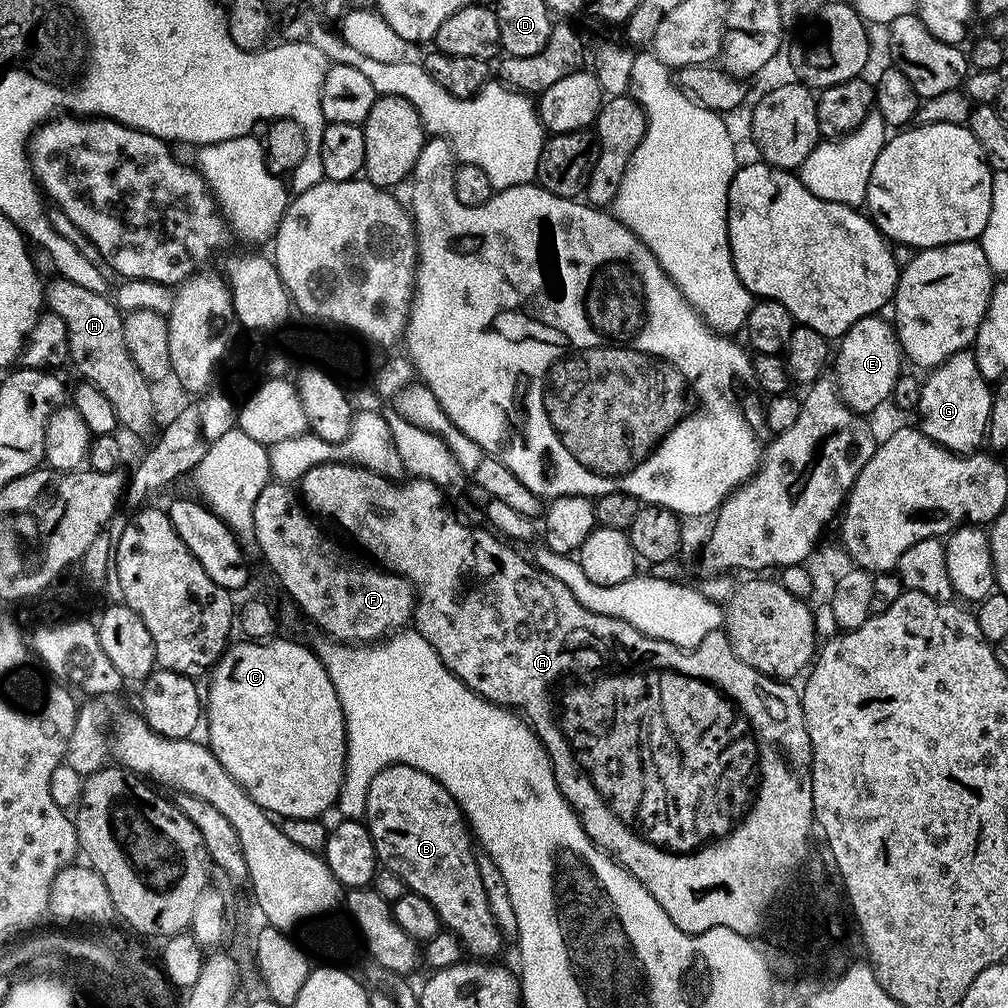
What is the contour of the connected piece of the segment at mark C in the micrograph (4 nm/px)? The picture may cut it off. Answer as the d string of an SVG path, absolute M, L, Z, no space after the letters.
M247 638L241 639L241 644L233 643L231 646L225 648L223 654L220 656L219 662L217 662L216 667L212 669L210 673L210 681L212 680L212 685L209 686L208 692L206 688L206 728L208 724L208 737L206 737L206 743L209 748L212 749L212 753L218 758L218 762L222 762L222 766L227 772L235 778L238 783L241 784L244 789L247 790L248 796L254 798L254 802L258 802L258 806L262 806L264 811L271 814L276 818L310 818L311 820L323 817L324 811L328 807L335 805L340 798L340 788L344 785L344 757L346 755L346 733L344 730L344 711L340 705L340 699L338 694L334 690L334 686L330 682L328 677L328 672L324 668L323 662L320 661L319 656L316 655L315 651L311 647L307 648L304 644L299 644L296 640L280 640L281 638L269 638L267 640L249 640Z

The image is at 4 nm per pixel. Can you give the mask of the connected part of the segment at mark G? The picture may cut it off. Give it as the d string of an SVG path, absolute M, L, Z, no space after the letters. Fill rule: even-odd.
M955 352L923 377L915 415L920 415L918 427L926 438L957 454L971 454L985 443L993 385L978 370L976 353Z

